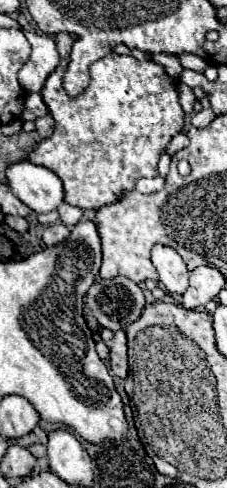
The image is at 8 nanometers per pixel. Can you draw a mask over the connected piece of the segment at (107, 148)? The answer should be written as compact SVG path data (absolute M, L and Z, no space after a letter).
M59 33L57 35L57 51L61 57L61 63L57 69L47 77L43 85L43 101L49 107L49 113L55 119L55 131L49 139L43 139L39 147L29 155L29 161L35 165L43 165L59 175L65 187L65 203L79 207L83 211L87 209L99 209L103 205L109 205L117 201L119 193L133 191L135 181L139 177L155 177L157 175L157 161L165 153L169 141L183 131L183 109L179 105L177 95L177 81L167 75L163 65L149 61L149 59L135 59L131 55L117 55L109 53L103 59L95 61L91 65L91 83L79 97L69 97L63 91L63 75L67 69L71 45L75 41L75 35Z

